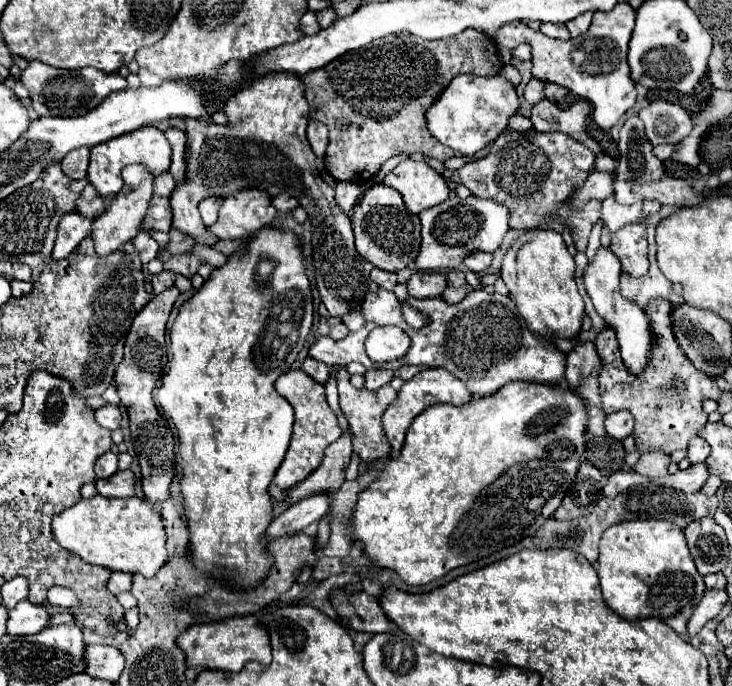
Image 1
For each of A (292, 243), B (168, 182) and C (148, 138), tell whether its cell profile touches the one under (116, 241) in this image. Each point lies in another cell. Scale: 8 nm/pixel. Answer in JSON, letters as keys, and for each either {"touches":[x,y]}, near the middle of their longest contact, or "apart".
{"A":"apart","B":{"touches":[153,184]},"C":{"touches":[122,177]}}

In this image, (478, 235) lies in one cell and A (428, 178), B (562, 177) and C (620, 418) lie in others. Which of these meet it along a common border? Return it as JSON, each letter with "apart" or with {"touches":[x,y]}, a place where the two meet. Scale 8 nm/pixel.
{"A":{"touches":[433,206]},"B":{"touches":[499,203]},"C":"apart"}

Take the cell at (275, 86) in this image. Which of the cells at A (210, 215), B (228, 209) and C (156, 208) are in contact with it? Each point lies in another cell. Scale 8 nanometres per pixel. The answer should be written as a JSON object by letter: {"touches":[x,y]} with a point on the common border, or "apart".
{"A":{"touches":[199,212]},"B":{"touches":[250,189]},"C":{"touches":[171,212]}}

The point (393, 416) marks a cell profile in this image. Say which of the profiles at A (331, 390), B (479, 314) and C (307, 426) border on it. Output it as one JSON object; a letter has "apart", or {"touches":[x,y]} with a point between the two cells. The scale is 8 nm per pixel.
{"A":"apart","B":{"touches":[454,376]},"C":"apart"}

